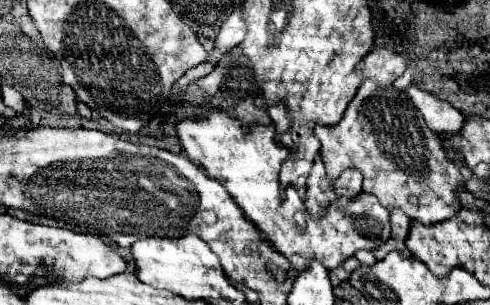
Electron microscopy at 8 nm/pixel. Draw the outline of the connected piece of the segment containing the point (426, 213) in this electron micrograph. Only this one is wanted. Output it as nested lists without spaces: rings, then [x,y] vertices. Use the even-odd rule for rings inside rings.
[[[363,81],[357,95],[349,103],[345,117],[333,127],[315,127],[315,137],[321,141],[321,157],[329,175],[329,181],[335,181],[345,169],[359,169],[363,173],[363,191],[371,193],[379,199],[385,209],[401,209],[409,219],[419,221],[423,225],[433,225],[455,217],[461,203],[457,191],[465,187],[463,175],[457,165],[445,155],[441,137],[435,135],[425,123],[419,111],[411,107],[411,99],[401,91],[401,99],[393,95],[393,89],[375,87],[375,83]],[[417,177],[449,177],[449,179],[417,179]]]

